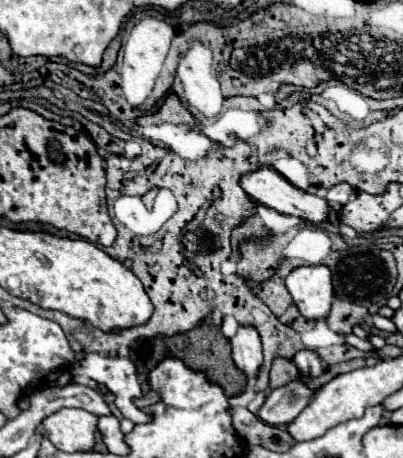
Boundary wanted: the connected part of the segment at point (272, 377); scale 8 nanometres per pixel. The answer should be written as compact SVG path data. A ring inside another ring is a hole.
M277 356L271 364L271 372L269 372L269 388L279 388L291 380L295 380L299 374L297 366L293 360L287 360L283 356Z

